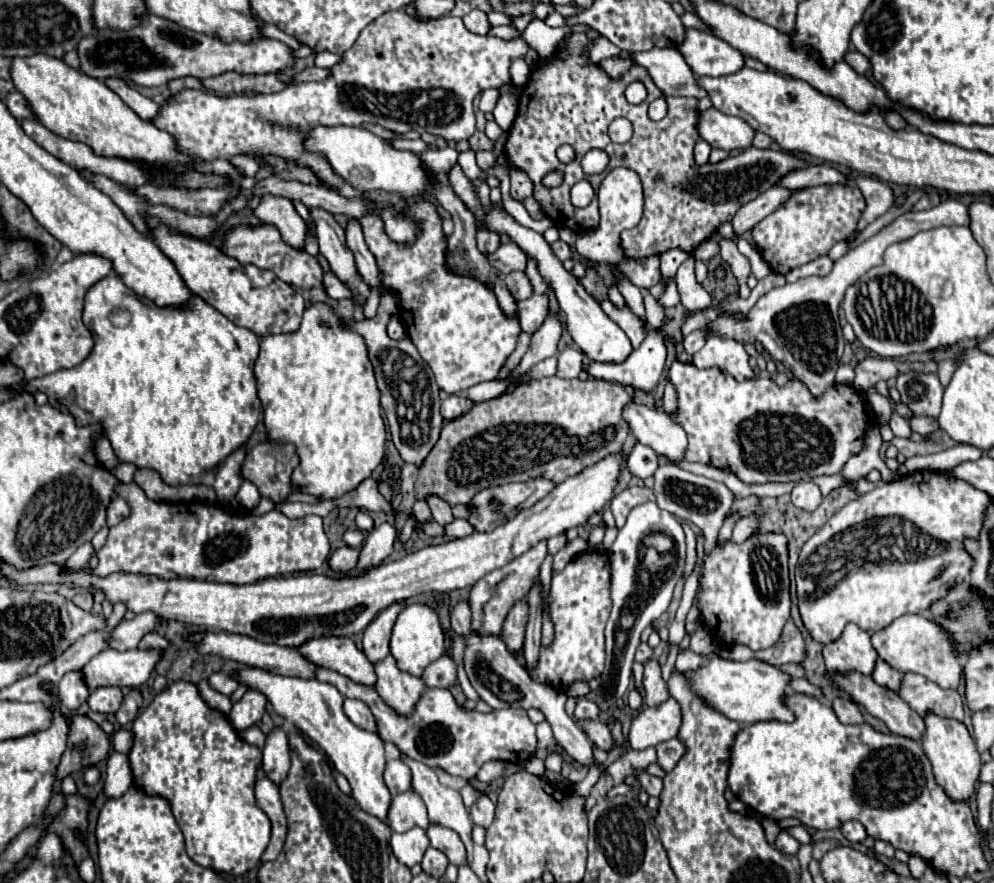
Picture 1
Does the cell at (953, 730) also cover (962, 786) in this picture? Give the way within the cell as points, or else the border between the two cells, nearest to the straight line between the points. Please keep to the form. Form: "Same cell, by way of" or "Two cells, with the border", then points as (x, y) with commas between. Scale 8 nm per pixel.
Same cell, by way of (960, 749), (954, 774)

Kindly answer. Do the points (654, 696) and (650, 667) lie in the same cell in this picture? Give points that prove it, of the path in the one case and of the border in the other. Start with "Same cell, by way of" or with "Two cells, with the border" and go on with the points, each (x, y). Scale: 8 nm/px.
Same cell, by way of (651, 682)

